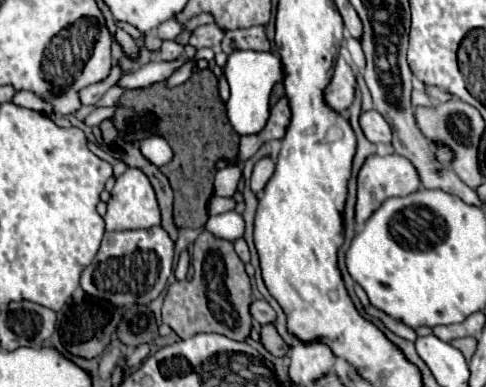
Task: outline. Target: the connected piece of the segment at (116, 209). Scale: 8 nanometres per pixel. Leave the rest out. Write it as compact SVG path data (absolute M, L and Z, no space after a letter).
M127 168L115 182L111 190L111 198L107 202L105 214L105 230L137 230L137 228L153 228L161 224L161 214L157 206L157 198L149 178L139 168Z

